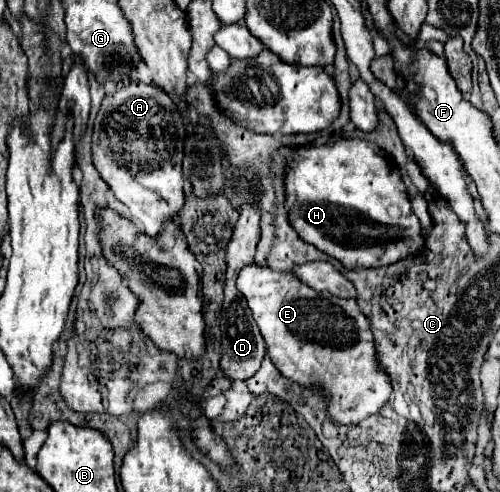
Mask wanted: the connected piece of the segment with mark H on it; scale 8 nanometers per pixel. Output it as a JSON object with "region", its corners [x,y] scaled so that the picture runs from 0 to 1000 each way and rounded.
{"region":[[[680,283],[640,299],[596,299],[576,327],[568,380],[580,453],[596,478],[700,547],[776,543],[780,535],[844,514],[848,478],[840,449],[824,429],[816,384],[800,348],[768,319],[752,291],[728,283]]]}

